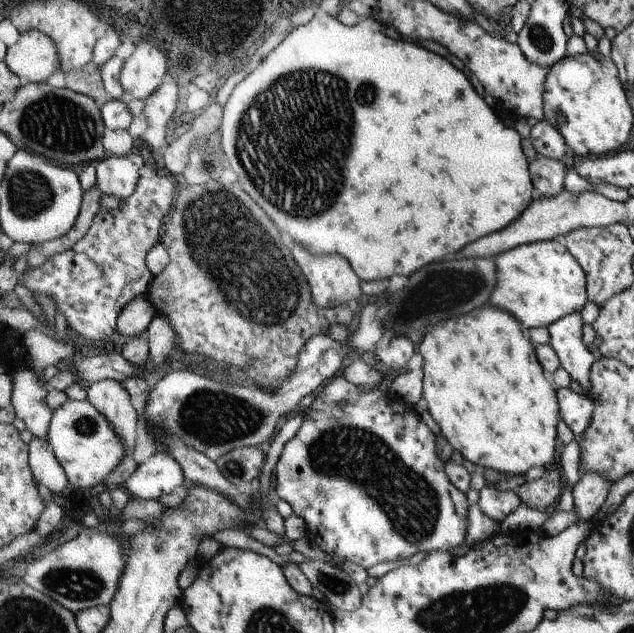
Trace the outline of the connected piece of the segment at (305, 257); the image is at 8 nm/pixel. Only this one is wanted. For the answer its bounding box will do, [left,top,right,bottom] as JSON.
[292,245,360,308]

